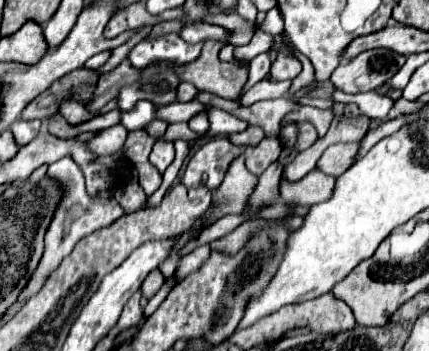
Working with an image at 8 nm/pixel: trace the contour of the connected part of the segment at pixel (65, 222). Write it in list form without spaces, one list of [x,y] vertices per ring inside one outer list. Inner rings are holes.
[[[62,158],[62,160],[54,162],[54,164],[48,168],[48,176],[62,182],[62,188],[64,188],[64,194],[66,194],[66,196],[64,196],[62,204],[58,204],[56,216],[54,216],[54,220],[52,220],[48,232],[46,232],[46,238],[44,238],[44,242],[46,242],[44,256],[42,256],[42,260],[40,260],[36,272],[34,272],[34,278],[32,278],[32,282],[28,282],[28,288],[24,290],[24,294],[20,294],[20,296],[24,296],[24,300],[32,298],[32,296],[38,292],[38,288],[42,288],[46,276],[48,276],[52,270],[56,270],[56,266],[62,262],[62,258],[72,252],[74,244],[76,244],[82,236],[90,234],[92,230],[110,226],[112,222],[116,222],[118,218],[122,218],[122,216],[126,214],[126,212],[122,210],[122,206],[116,202],[116,198],[104,200],[104,198],[88,196],[84,175],[80,168],[77,167],[77,164],[72,162],[70,158]]]

